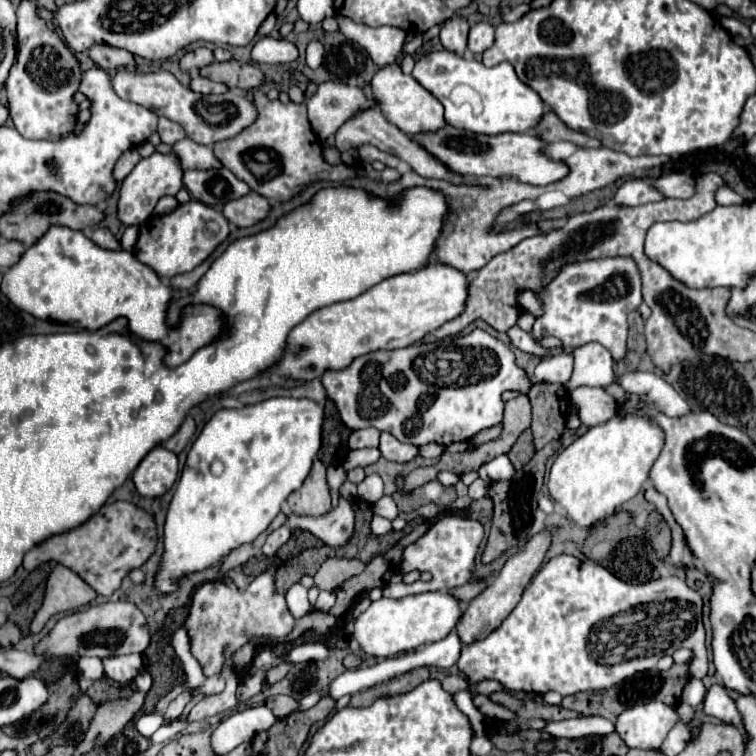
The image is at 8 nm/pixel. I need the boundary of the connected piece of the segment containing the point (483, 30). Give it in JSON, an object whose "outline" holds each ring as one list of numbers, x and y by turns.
{"outline":[[475,23,469,31,469,51,483,53,493,45,493,27,489,23]]}

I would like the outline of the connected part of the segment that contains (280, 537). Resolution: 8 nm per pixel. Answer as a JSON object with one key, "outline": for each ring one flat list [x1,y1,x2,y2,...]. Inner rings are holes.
{"outline":[[287,525,275,529,275,531,267,537,267,541,265,541,265,545,263,545,263,555,273,557,273,555,281,549,281,545,285,545,285,543,289,541,289,537,291,537,291,531,289,531]]}

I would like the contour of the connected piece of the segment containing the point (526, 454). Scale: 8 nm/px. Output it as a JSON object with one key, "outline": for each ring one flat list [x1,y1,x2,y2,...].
{"outline":[[525,429,519,435,519,439,513,445,513,449,509,451,509,459,511,459,513,467,519,471,519,469,523,469,531,461,533,455,535,455,535,451,533,451,533,437,531,437,531,431]]}

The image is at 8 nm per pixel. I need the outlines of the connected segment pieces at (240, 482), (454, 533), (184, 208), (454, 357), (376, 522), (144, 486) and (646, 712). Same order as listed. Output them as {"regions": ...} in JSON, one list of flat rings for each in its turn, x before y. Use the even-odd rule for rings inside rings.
{"regions":[[[273,397,251,407,221,409,211,417,187,455,181,479,167,509,163,527,163,555,159,559,153,583,157,597,175,593,181,581,191,573,219,567,235,547,251,543,269,527,269,523,281,511,287,495,303,485,303,479,307,477,311,463,321,449,321,423,323,409,315,401,293,397],[215,459,223,461,225,465,221,475,211,473,211,463]],[[443,515,421,539,403,551,401,569,403,573,429,571,433,575,431,591,449,591,465,585,475,577,475,557,484,537,484,528,479,521,459,515]],[[191,199,185,205,179,205,165,217,151,215,145,223,139,225,139,239,135,245,135,257,149,265,161,279,171,279,173,275,193,271,201,265,225,239,229,237,227,219,213,207],[207,221,217,223,217,233,207,233]],[[483,329,455,339,367,353,347,369,323,375,323,387,349,429,375,427,415,447,427,443,447,447,455,441,469,441,479,431,503,421,505,391,527,395,531,385,529,375,515,363,513,351]],[[374,515,371,521,371,532,375,536,383,536,392,530,392,523,390,520,378,515]],[[163,445,153,447,139,467,133,473,135,489,143,497,161,497,167,493,179,473,179,459,173,451,167,451]],[[645,703,623,711,617,717,617,733,629,747,659,749,669,729,679,721,675,707,665,703]]]}

